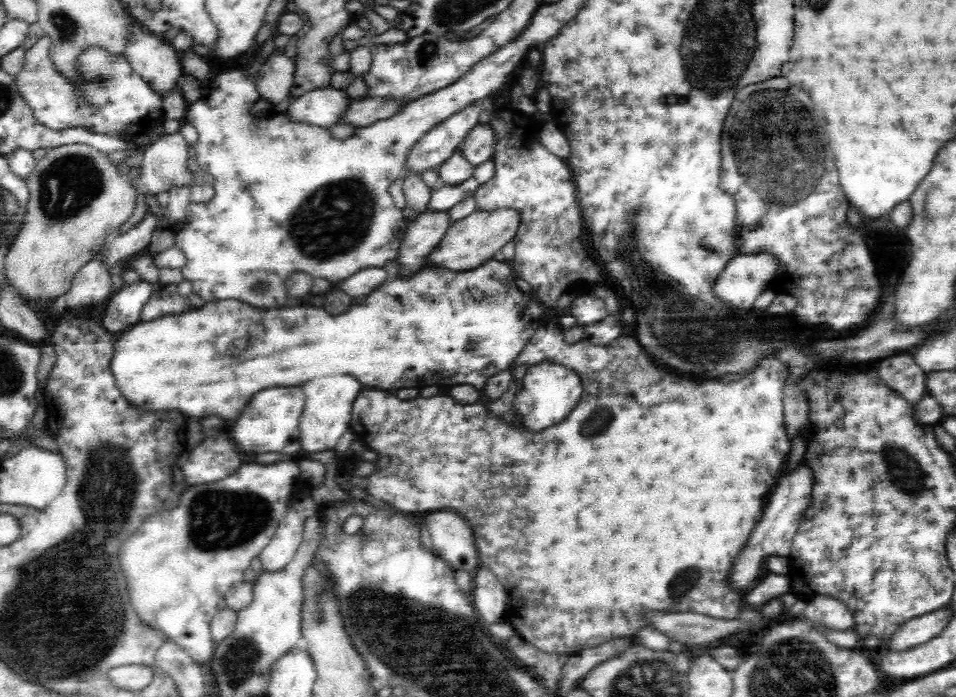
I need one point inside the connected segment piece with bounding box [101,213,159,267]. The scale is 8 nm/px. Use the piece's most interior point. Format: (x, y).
(138, 238)

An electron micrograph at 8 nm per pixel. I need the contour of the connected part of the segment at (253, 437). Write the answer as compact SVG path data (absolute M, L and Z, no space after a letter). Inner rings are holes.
M268 388L250 400L246 410L232 426L232 438L244 452L280 452L280 454L296 454L300 447L299 421L305 405L305 394L296 388Z

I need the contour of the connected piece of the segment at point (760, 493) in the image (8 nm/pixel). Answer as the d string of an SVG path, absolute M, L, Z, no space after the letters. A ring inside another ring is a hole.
M626 308L620 312L622 328L620 328L620 334L612 339L612 342L606 345L594 345L584 344L582 341L564 344L563 331L556 326L554 320L552 324L540 326L526 344L526 348L515 356L516 362L510 366L512 370L522 365L531 367L535 365L532 362L549 362L565 367L570 366L570 369L575 370L580 377L582 394L578 404L568 412L564 421L540 433L526 429L517 414L513 414L516 417L514 423L509 423L503 418L494 416L483 404L465 405L448 395L436 395L433 390L416 398L404 400L385 390L363 388L352 402L350 428L354 431L356 439L361 441L366 449L374 452L375 456L390 457L386 468L378 469L368 476L369 484L366 489L368 494L378 500L384 500L399 512L420 514L420 512L447 510L454 511L466 519L474 533L474 542L479 552L479 564L489 568L500 584L506 588L508 619L504 619L503 622L510 623L516 634L528 644L548 654L578 655L582 650L600 646L610 640L630 639L637 635L638 630L651 626L646 622L646 618L642 618L648 612L666 614L691 612L715 619L737 618L744 610L744 597L728 587L728 570L741 550L744 550L748 536L762 516L764 502L768 494L774 490L776 478L780 478L780 474L784 474L784 466L788 466L790 442L784 430L782 396L780 396L780 388L786 382L788 370L782 362L774 360L774 357L768 357L768 360L762 358L756 370L742 380L728 382L728 384L722 384L718 380L706 380L696 384L694 378L678 376L674 372L668 372L666 368L660 368L656 362L652 362L652 358L642 350L642 346L630 334L626 334L628 332L626 322L634 322L632 308ZM616 378L628 380L630 392L626 396L614 394L608 388L610 382Z

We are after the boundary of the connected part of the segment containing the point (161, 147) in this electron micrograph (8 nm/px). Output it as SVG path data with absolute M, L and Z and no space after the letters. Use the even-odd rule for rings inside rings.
M180 131L163 133L151 145L146 145L141 163L140 178L134 179L136 188L143 193L158 194L170 190L172 186L188 186L198 176L192 175L186 167L188 142Z

